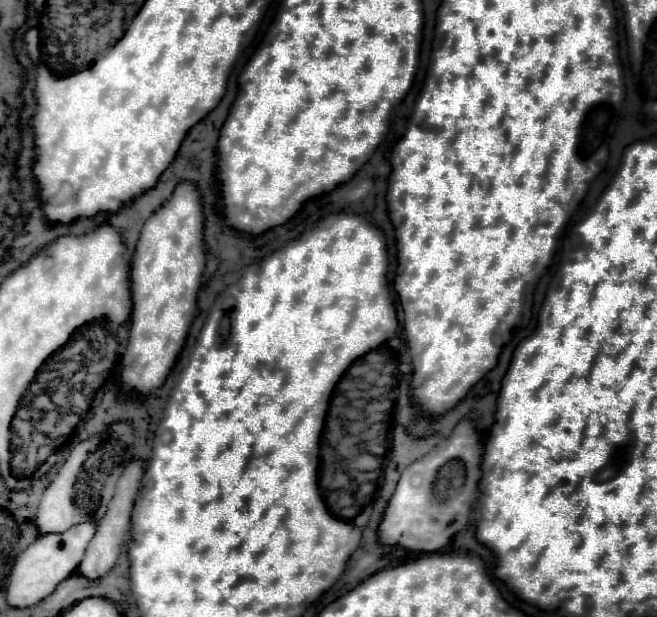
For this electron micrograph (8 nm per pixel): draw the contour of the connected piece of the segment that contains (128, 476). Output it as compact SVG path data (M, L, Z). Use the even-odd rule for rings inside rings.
M134 460L130 462L126 468L124 468L124 474L122 474L122 480L118 480L118 488L116 488L116 494L114 498L110 500L110 508L106 512L106 516L100 520L100 524L96 526L96 534L94 538L90 540L88 548L86 548L86 554L84 554L84 560L80 562L78 566L78 574L88 578L88 580L98 580L102 578L108 570L114 568L118 556L120 556L120 544L124 542L126 534L128 534L128 528L130 528L130 514L132 514L132 506L134 506L134 500L138 496L138 488L140 488L140 480L142 480L142 474L144 474L144 464L140 460Z

